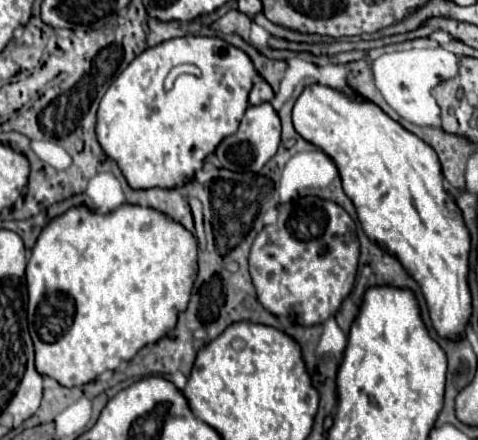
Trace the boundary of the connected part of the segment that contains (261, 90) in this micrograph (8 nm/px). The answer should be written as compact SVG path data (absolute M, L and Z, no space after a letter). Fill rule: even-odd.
M256 77L254 87L250 91L250 103L258 105L258 103L264 103L264 101L272 101L272 97L274 97L274 91L268 85L268 81L264 81L262 77Z

